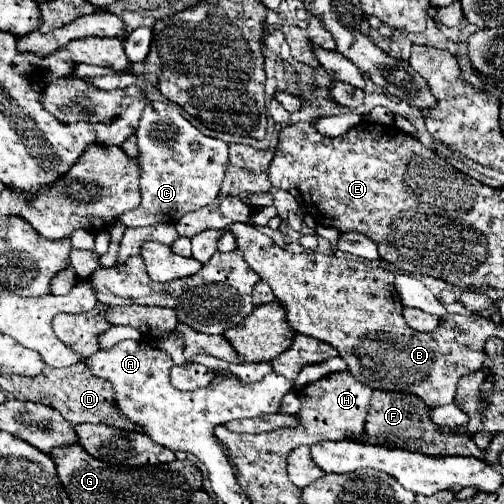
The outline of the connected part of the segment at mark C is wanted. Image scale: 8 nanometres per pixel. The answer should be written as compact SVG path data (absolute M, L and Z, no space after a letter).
M148 102L138 130L138 162L140 162L140 194L142 202L134 212L124 212L120 222L136 228L158 222L180 220L180 216L210 204L222 186L224 172L228 166L228 144L214 140L196 130L172 102Z

